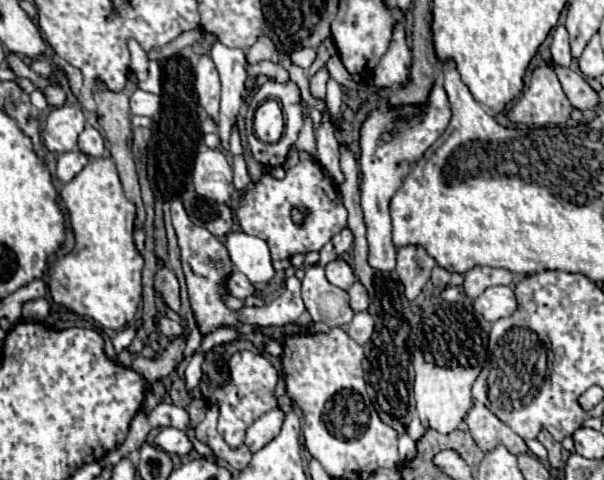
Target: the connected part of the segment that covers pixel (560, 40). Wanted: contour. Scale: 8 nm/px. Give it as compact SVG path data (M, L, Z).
M558 23L552 35L552 45L550 45L552 57L558 65L568 67L572 63L572 55L570 55L570 45L568 45L568 31L564 27L564 23Z

